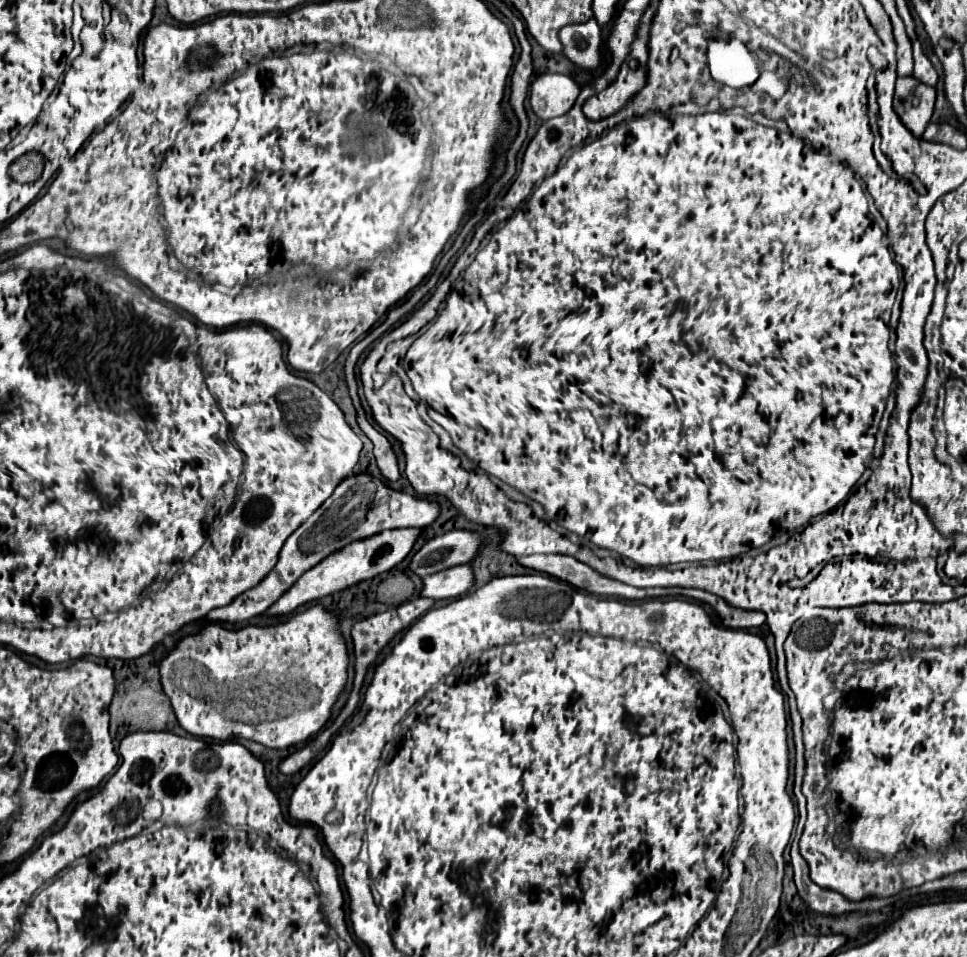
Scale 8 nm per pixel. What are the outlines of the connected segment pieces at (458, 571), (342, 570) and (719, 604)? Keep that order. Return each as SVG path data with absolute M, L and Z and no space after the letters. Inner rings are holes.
M460 565L454 569L444 569L440 573L428 575L422 579L424 587L420 591L420 597L430 597L434 601L440 599L454 599L466 593L466 589L474 583L474 573L470 565Z
M394 529L394 531L378 533L376 537L370 537L370 539L364 539L364 541L354 541L352 545L346 545L338 553L334 553L334 555L326 557L324 561L320 561L308 573L304 573L304 577L300 577L300 581L296 581L296 585L292 585L292 589L288 589L266 611L266 615L270 615L270 617L290 615L300 605L306 605L310 601L334 595L334 593L344 591L344 589L348 589L348 587L352 587L352 585L356 585L360 581L374 579L376 575L390 571L392 567L396 567L410 553L410 549L412 549L414 541L420 537L420 533L422 533L422 529Z
M716 601L716 613L722 619L724 627L730 629L750 629L758 627L766 621L766 615L760 611L744 611L744 609L732 609L726 601Z

